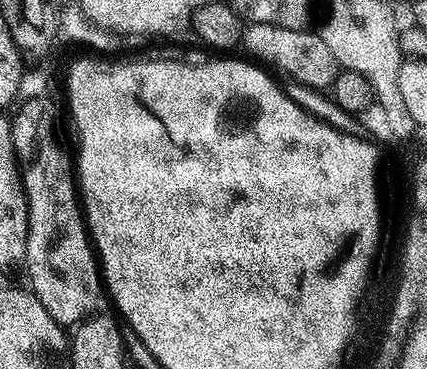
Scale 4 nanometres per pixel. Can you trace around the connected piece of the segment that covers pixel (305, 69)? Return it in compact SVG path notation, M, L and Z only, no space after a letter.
M248 23L242 36L242 47L253 55L249 55L253 60L269 68L277 67L278 70L285 71L290 78L297 79L298 82L305 83L316 91L322 90L323 87L331 88L342 70L322 35L315 30L312 32L312 29L295 31L282 29L282 25Z

